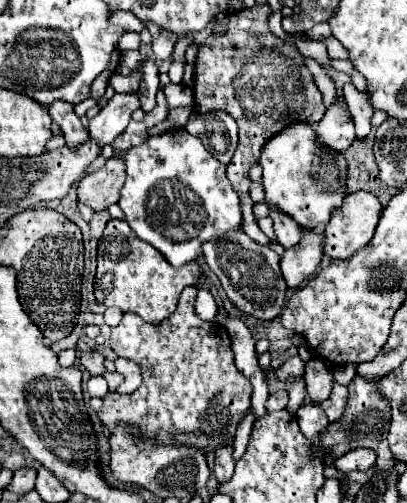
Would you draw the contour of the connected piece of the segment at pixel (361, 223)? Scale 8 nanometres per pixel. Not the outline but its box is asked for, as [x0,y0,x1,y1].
[322,192,382,260]

